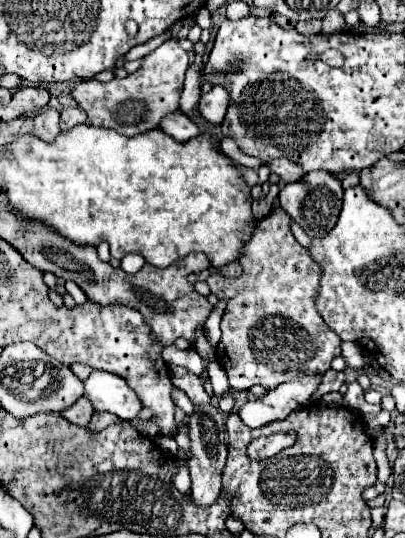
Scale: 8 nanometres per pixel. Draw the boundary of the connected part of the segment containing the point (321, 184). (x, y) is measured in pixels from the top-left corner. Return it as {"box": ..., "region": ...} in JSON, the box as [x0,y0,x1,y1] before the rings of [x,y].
{"box":[279,171,343,237],"region":[[[311,171],[297,183],[287,183],[279,193],[279,207],[295,221],[299,223],[309,237],[323,237],[327,235],[341,211],[343,201],[343,187],[341,181],[335,179],[331,173],[325,171]]]}

